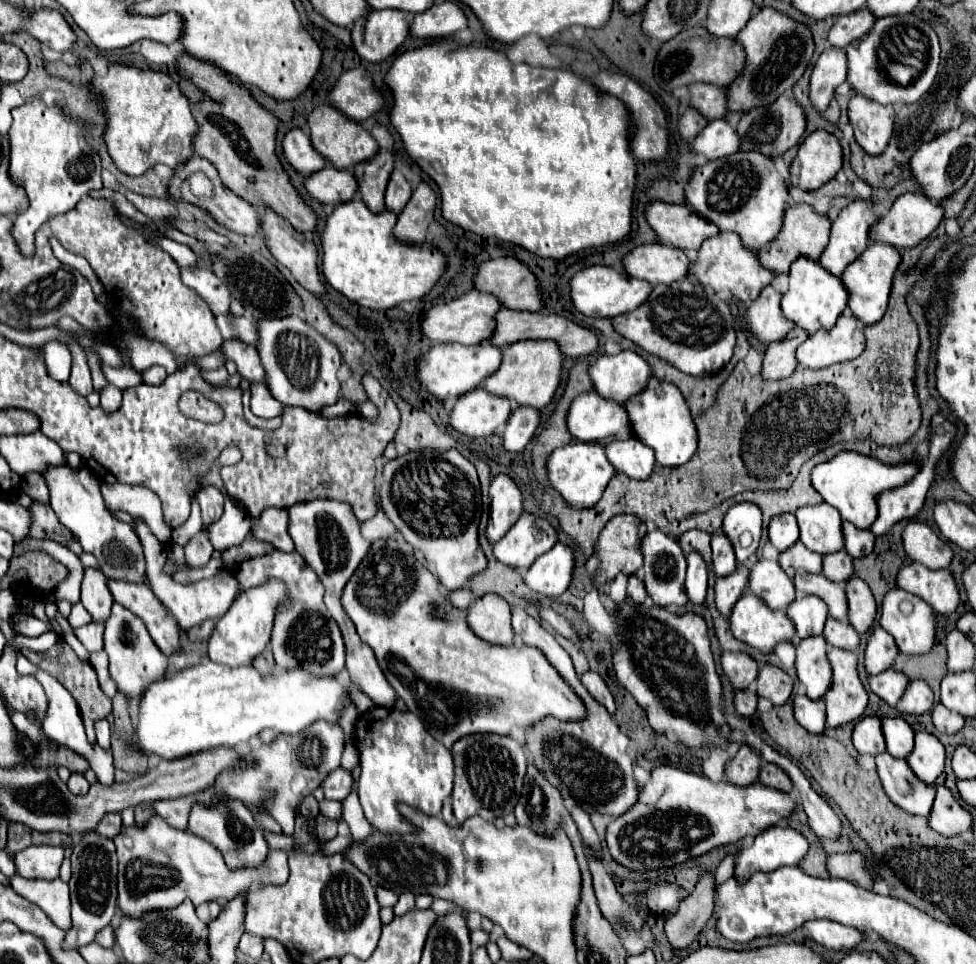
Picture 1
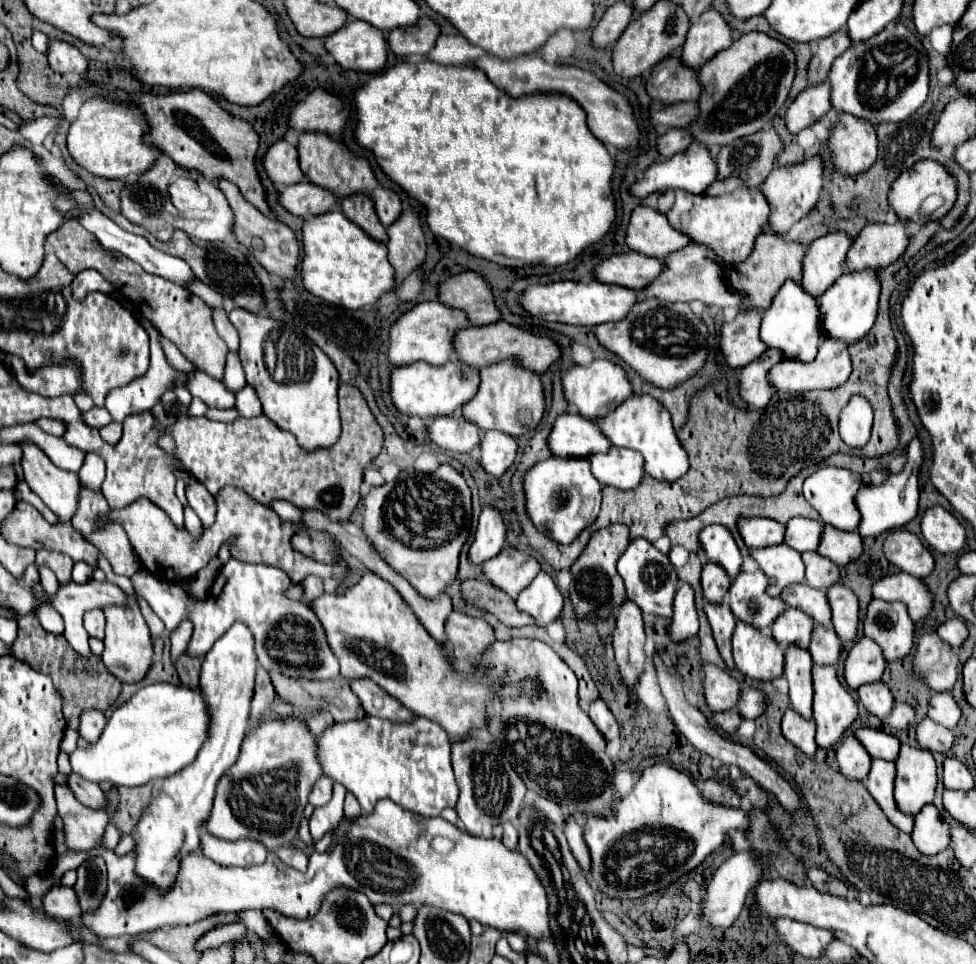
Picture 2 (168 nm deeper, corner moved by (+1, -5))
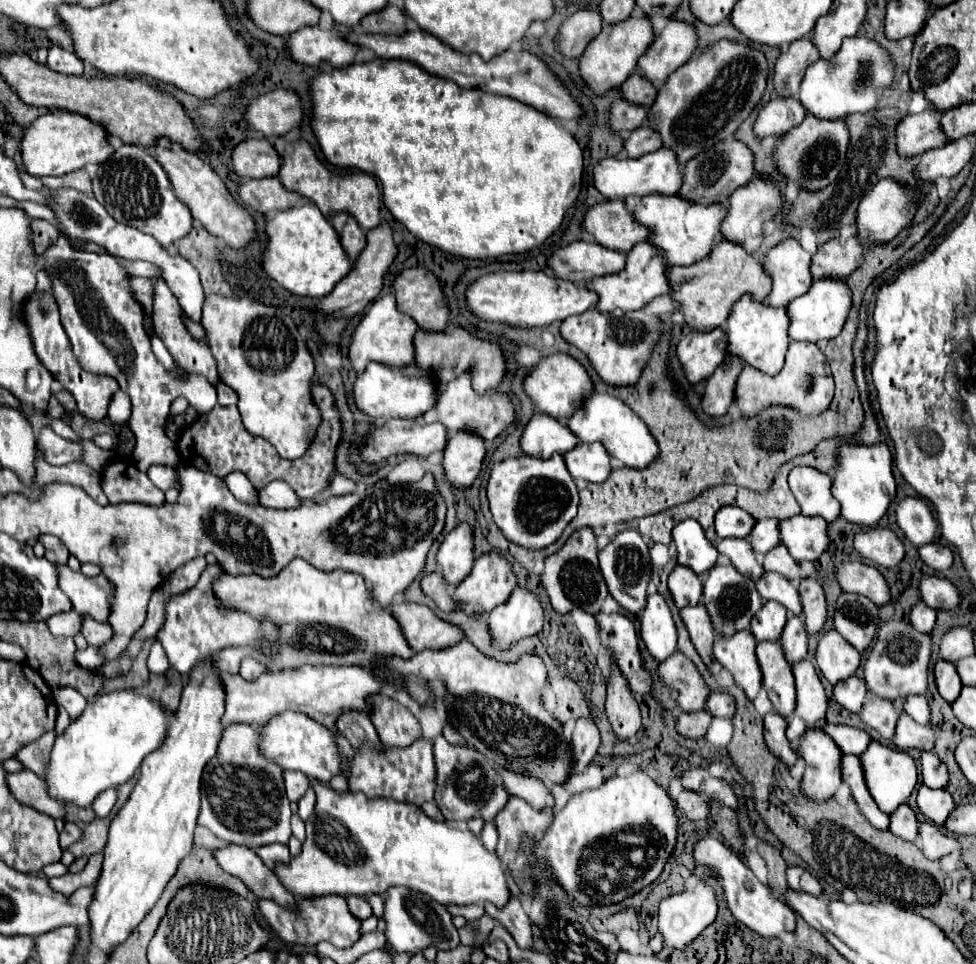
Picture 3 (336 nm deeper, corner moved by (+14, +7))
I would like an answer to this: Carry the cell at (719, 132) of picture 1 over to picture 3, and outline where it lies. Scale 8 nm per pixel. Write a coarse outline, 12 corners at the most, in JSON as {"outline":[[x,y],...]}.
{"outline":[[659,148],[605,158],[593,186],[607,198],[681,188],[681,164]]}

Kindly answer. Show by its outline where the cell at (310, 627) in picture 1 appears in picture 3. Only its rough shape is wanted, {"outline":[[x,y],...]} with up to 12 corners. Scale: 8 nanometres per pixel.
{"outline":[[207,566],[195,588],[167,602],[159,630],[169,666],[187,678],[227,646],[275,638],[239,610],[219,612]]}

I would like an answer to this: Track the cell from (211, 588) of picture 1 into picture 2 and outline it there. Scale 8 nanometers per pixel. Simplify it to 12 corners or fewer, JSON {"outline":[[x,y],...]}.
{"outline":[[186,618],[170,634],[172,660],[188,648],[192,622]]}

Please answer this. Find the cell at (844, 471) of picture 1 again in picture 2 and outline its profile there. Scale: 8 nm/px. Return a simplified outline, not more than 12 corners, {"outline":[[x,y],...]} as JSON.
{"outline":[[836,466],[804,480],[804,498],[820,518],[858,530],[862,480]]}

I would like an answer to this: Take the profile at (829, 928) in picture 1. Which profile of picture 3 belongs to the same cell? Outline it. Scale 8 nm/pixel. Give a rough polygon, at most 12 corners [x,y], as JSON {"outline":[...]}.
{"outline":[[713,836],[693,858],[723,886],[741,924],[763,938],[793,932],[795,916]]}

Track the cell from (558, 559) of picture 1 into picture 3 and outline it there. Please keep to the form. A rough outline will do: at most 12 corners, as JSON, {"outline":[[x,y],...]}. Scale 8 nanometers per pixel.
{"outline":[[515,588],[489,612],[493,646],[509,650],[541,634],[543,608],[527,588]]}

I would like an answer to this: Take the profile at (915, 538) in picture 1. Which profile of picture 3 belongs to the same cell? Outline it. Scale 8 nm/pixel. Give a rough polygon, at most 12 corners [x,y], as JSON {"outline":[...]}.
{"outline":[[883,528],[855,534],[853,548],[873,566],[893,568],[903,542]]}

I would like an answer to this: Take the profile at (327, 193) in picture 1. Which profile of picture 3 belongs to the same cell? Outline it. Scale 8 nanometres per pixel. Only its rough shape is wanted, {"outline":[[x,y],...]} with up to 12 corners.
{"outline":[[275,178],[241,180],[239,198],[269,214],[301,202]]}

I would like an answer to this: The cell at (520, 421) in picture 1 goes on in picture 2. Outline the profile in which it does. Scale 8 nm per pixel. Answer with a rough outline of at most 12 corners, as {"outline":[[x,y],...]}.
{"outline":[[486,430],[480,464],[498,478],[514,464],[518,438]]}

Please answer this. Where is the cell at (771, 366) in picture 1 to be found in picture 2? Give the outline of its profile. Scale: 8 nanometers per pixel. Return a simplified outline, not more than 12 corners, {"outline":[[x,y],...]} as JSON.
{"outline":[[768,348],[744,366],[740,396],[750,408],[764,408],[774,388],[768,372],[782,362],[782,350]]}

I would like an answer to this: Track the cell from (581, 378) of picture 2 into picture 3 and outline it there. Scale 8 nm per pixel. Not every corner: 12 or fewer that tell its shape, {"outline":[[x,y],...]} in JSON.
{"outline":[[567,354],[531,368],[523,390],[537,412],[565,416],[593,392]]}

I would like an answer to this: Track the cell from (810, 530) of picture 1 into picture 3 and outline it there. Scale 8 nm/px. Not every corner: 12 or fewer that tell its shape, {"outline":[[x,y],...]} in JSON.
{"outline":[[759,520],[749,532],[751,550],[767,554],[779,544],[779,520]]}

